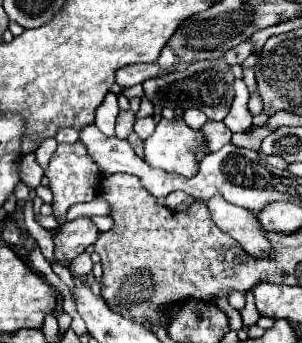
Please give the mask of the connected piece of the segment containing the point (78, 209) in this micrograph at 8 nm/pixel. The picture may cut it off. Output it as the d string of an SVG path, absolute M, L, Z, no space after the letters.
M97 195L92 201L79 203L72 206L67 212L67 221L72 221L81 216L108 216L111 208L108 202L100 195Z

